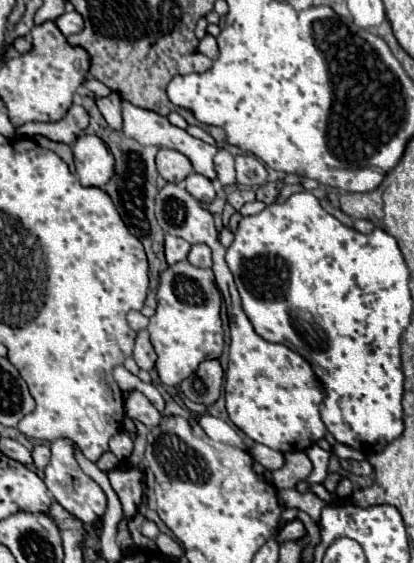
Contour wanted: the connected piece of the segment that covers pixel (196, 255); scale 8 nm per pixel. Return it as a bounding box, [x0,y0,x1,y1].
[188,244,212,266]

